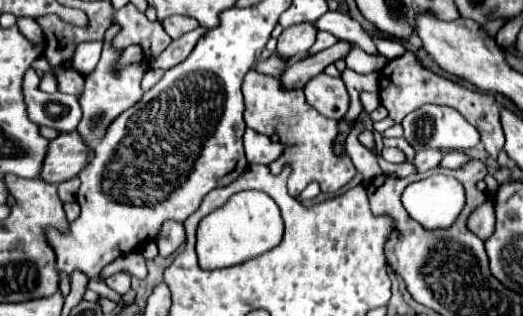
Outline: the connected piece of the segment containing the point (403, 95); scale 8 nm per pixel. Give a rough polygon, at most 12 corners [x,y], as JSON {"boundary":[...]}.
{"boundary":[[413,52],[379,72],[397,124],[423,104],[451,106],[493,158],[505,138],[493,94],[431,74]]}

